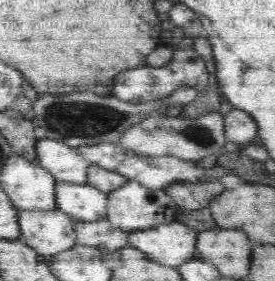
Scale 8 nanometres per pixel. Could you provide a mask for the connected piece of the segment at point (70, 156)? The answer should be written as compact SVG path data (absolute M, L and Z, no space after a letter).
M41 139L36 145L35 162L45 169L48 169L57 182L68 182L75 184L87 184L88 169L92 165L77 152L77 148L68 147L64 143L51 139Z

